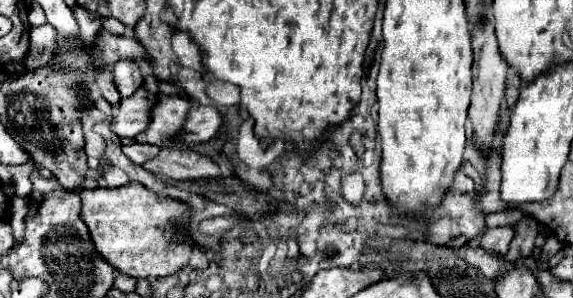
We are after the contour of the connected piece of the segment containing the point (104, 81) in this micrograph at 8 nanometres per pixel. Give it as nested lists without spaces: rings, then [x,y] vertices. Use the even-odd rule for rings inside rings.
[[[101,68],[97,70],[97,78],[95,78],[95,84],[101,92],[101,96],[111,104],[111,106],[117,106],[119,104],[119,90],[115,90],[115,84],[111,80],[111,70],[109,68]]]

